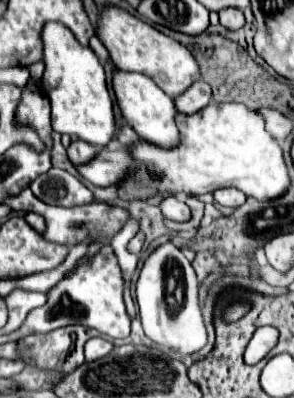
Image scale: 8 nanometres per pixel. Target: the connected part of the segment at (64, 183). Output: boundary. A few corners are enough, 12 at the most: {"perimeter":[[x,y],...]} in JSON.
{"perimeter":[[50,168],[30,184],[38,200],[66,208],[94,202],[76,176]]}

